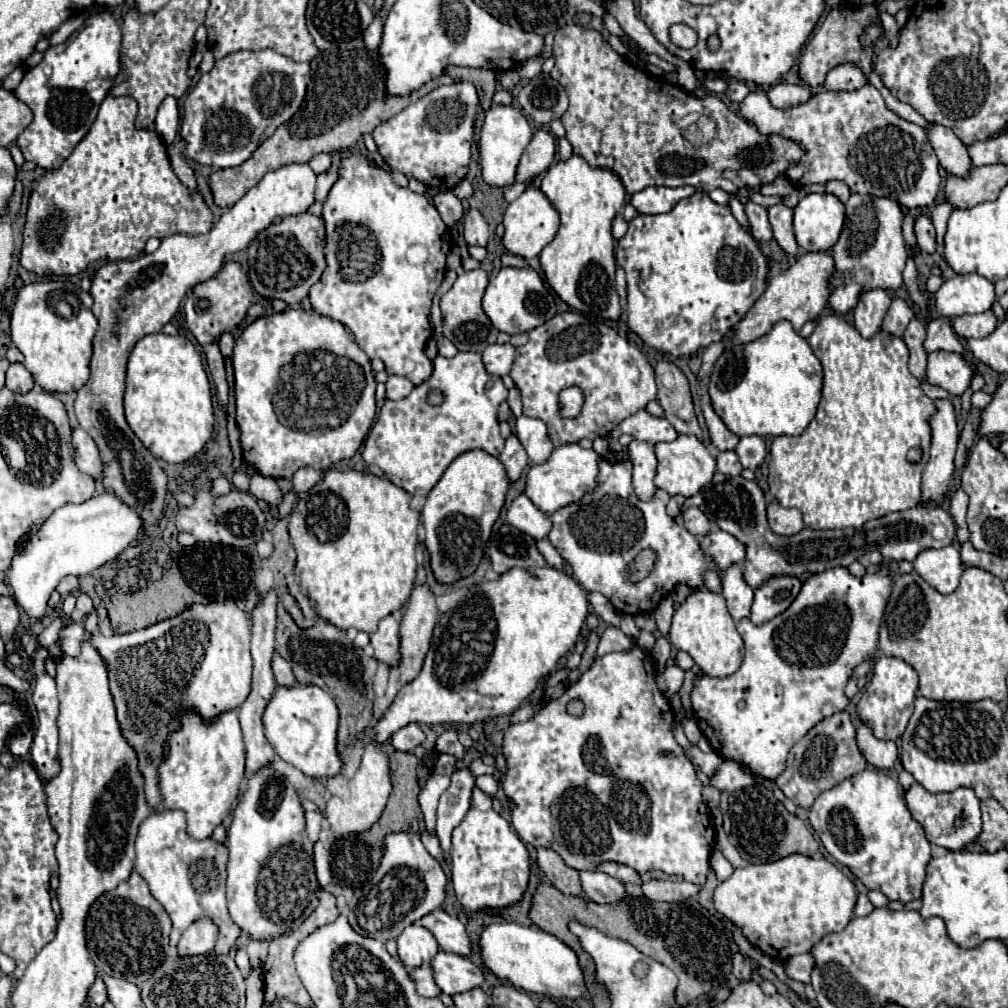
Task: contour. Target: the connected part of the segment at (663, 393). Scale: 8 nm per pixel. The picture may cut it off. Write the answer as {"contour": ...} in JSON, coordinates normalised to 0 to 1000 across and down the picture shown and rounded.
{"contour":[[[656,357],[650,365],[652,373],[652,397],[660,407],[660,415],[668,421],[674,431],[691,433],[697,438],[695,425],[688,409],[688,397],[684,389],[684,379],[678,369],[662,357]]]}

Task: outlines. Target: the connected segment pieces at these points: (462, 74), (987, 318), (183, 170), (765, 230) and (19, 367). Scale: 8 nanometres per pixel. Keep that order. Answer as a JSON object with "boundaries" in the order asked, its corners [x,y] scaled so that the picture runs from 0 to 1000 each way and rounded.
{"boundaries":[[[[447,65],[443,69],[443,73],[447,73],[451,79],[459,79],[459,81],[465,81],[473,87],[473,93],[475,93],[475,103],[477,103],[477,109],[485,109],[487,107],[487,101],[489,101],[489,93],[491,93],[491,85],[493,85],[493,79],[491,79],[491,73],[487,69],[469,69],[469,67],[451,67]]],[[[981,308],[977,312],[965,312],[965,313],[951,313],[945,317],[945,327],[953,335],[975,335],[983,331],[989,323],[987,312]]],[[[176,141],[176,143],[170,143],[166,145],[166,152],[170,160],[170,164],[174,173],[178,179],[188,188],[194,188],[195,181],[191,168],[184,161],[182,157],[182,141]]],[[[741,200],[739,210],[741,210],[741,216],[743,216],[743,222],[745,222],[749,238],[763,240],[767,232],[765,232],[765,222],[763,222],[763,216],[761,216],[761,208],[751,204],[751,202],[747,202],[747,200]]],[[[11,361],[7,367],[7,385],[15,391],[27,391],[33,387],[31,369],[23,361]]]]}

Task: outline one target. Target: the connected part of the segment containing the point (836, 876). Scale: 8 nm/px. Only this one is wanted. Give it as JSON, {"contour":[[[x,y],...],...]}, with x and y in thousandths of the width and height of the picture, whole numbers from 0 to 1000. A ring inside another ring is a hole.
{"contour":[[[795,847],[779,849],[771,855],[747,857],[739,861],[731,861],[725,871],[715,875],[709,883],[709,901],[713,907],[723,911],[731,921],[735,921],[737,929],[751,938],[757,946],[767,952],[779,954],[789,946],[799,946],[807,942],[807,938],[818,929],[826,925],[834,925],[842,913],[846,911],[846,901],[850,895],[848,877],[824,855],[818,851],[801,851]]]}

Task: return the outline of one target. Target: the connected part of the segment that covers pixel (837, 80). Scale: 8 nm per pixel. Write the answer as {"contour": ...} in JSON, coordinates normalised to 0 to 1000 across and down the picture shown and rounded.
{"contour":[[[832,63],[826,69],[820,71],[820,77],[816,81],[818,89],[852,89],[860,83],[860,75],[850,63]]]}

